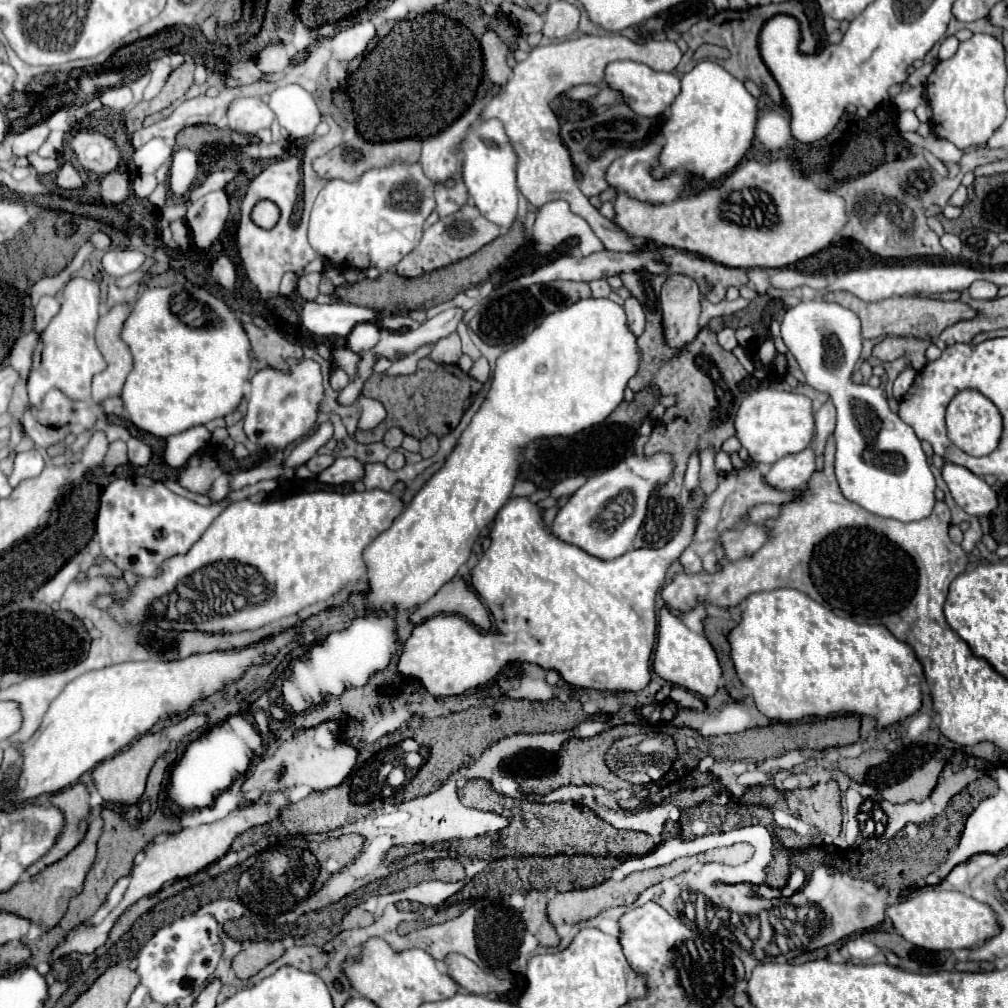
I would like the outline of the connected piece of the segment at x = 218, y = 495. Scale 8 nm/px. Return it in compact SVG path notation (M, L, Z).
M222 472L222 474L218 474L218 476L214 478L214 486L212 486L212 490L210 490L210 498L212 498L212 500L222 500L222 498L226 498L226 494L230 492L230 476L232 476L232 474Z

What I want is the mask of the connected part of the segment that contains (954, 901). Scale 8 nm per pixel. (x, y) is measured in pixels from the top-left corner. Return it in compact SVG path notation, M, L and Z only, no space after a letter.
M938 885L921 889L900 904L886 906L886 916L892 920L894 930L908 942L924 950L960 950L998 934L998 920L990 906Z

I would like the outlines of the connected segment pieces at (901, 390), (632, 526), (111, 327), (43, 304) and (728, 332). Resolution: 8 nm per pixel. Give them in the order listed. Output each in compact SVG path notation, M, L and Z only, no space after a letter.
M909 366L904 371L902 371L896 380L893 382L892 393L897 400L907 393L910 386L913 384L916 378L915 372L909 372Z
M656 452L652 456L628 456L614 468L592 476L580 490L572 494L552 522L552 534L602 560L622 556L632 548L632 542L646 518L650 496L672 478L674 468L676 462L668 452Z
M120 302L98 320L96 342L100 346L102 356L106 358L108 366L104 372L94 376L92 400L96 404L100 404L102 400L106 400L110 396L120 396L124 382L132 370L130 348L120 338L122 326L124 326L130 310L132 310L132 302Z
M44 296L40 298L40 302L36 304L36 330L42 330L44 326L48 326L48 322L52 320L52 316L60 310L60 300L54 296Z
M722 328L722 330L718 332L718 342L720 342L720 346L722 346L724 350L734 350L734 348L738 346L736 336L734 336L734 328Z

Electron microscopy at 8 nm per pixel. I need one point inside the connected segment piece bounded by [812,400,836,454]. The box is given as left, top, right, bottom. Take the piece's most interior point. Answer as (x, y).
(825, 417)

